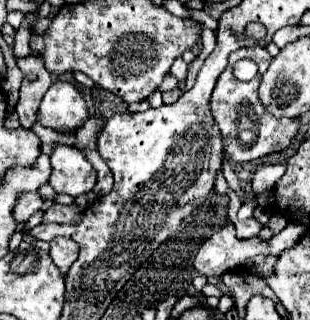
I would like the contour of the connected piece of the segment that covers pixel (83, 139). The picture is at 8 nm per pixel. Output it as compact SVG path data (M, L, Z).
M92 116L92 118L84 124L84 128L80 128L80 130L76 132L78 148L90 148L90 150L94 150L94 148L96 148L96 140L98 140L96 130L98 130L100 126L104 126L104 120L98 120L96 116Z

